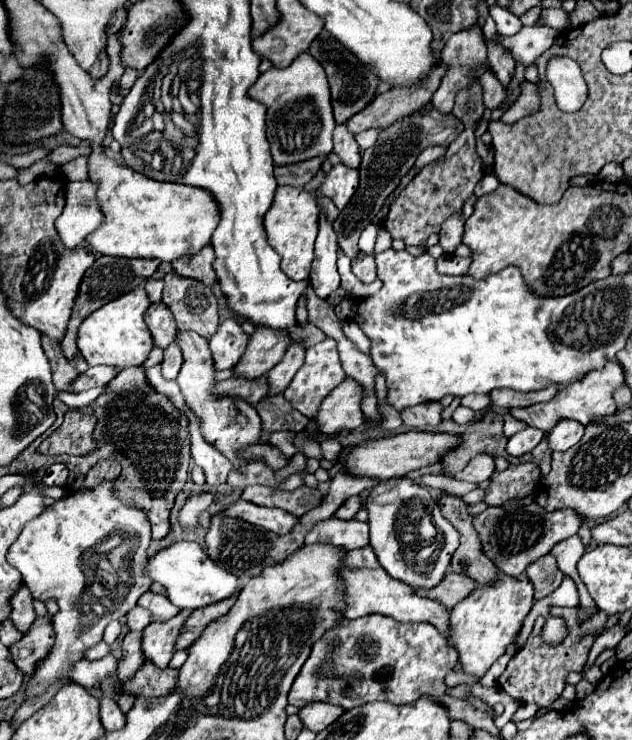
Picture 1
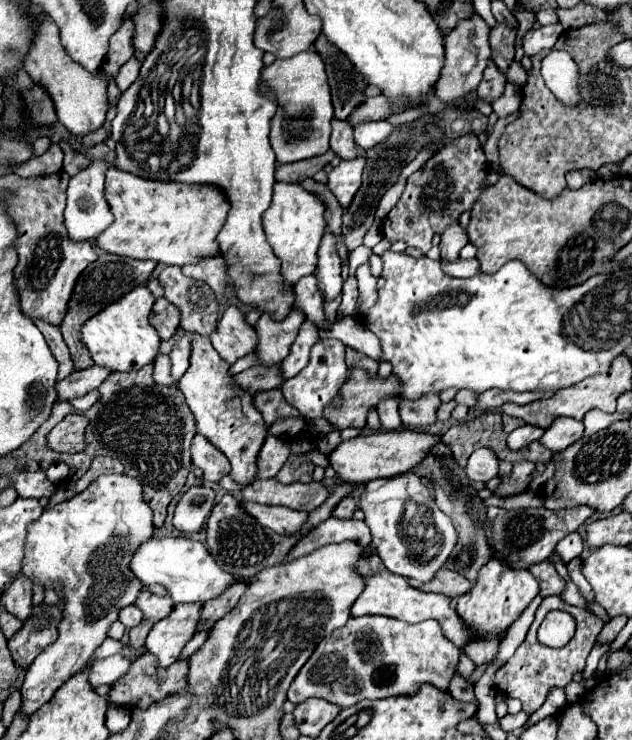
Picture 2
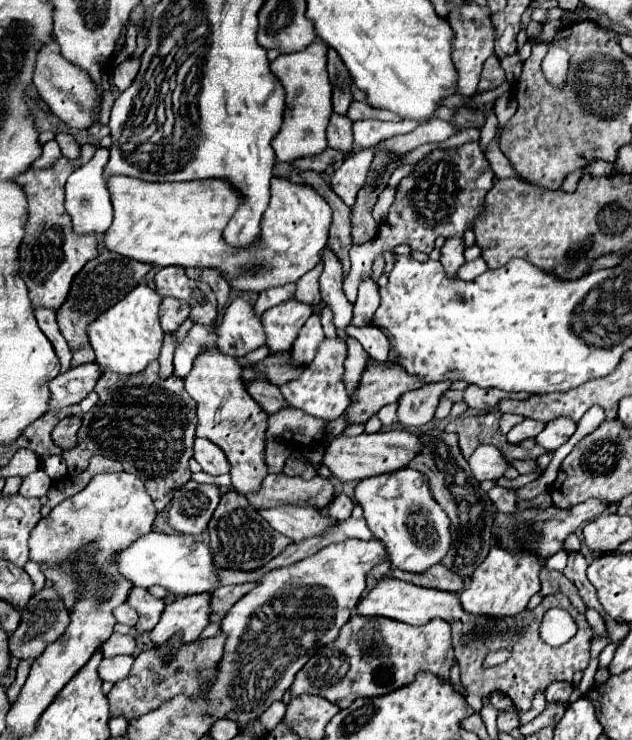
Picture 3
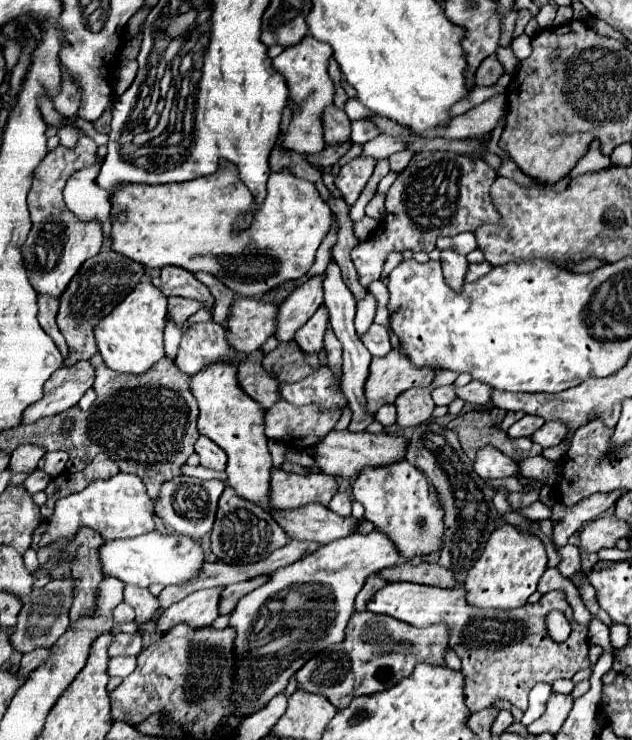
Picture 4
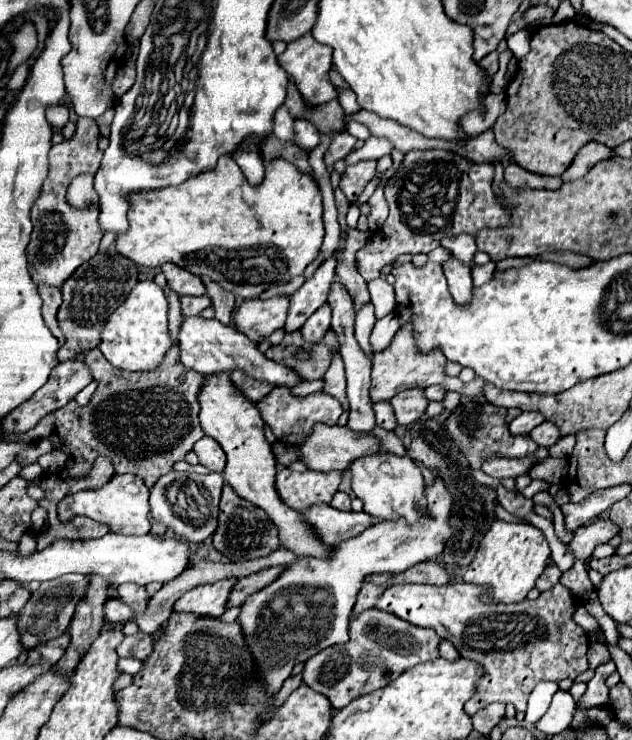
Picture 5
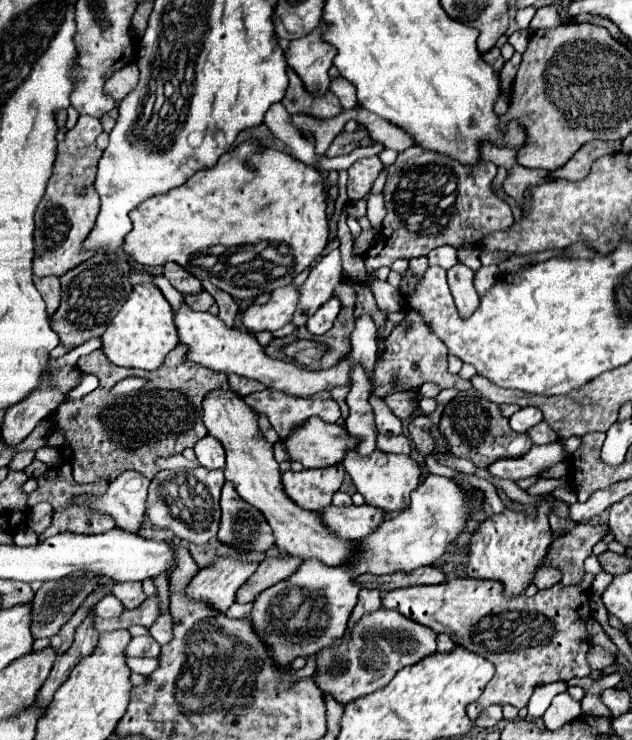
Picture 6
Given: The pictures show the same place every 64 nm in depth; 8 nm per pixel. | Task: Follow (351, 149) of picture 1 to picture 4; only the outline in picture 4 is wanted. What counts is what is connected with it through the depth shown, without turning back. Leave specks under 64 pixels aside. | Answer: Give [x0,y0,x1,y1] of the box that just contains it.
[322,104,350,144]

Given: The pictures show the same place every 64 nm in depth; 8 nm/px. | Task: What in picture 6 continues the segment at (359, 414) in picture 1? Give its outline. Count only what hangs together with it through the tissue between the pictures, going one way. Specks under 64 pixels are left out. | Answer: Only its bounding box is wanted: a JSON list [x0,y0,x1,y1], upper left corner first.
[374,310,472,398]

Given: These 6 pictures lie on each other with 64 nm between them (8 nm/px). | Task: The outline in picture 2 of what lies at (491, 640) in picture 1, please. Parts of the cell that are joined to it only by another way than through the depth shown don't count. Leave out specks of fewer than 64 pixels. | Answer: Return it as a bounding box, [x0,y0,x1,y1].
[456,556,540,666]

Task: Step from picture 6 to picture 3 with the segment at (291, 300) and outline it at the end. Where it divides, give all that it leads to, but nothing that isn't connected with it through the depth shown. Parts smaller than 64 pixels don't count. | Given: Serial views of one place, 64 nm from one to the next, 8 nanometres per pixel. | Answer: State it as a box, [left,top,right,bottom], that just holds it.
[218,298,264,356]

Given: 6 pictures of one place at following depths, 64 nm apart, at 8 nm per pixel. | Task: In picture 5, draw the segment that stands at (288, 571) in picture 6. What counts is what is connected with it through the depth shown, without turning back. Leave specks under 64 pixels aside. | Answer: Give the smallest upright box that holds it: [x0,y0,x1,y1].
[228,568,284,608]

